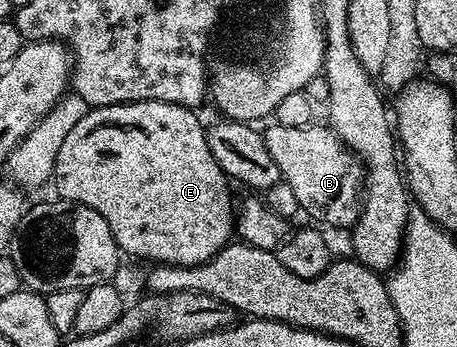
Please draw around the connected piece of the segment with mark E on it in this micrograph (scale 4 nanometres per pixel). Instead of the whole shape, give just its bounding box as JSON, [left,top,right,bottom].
[53,101,237,265]

